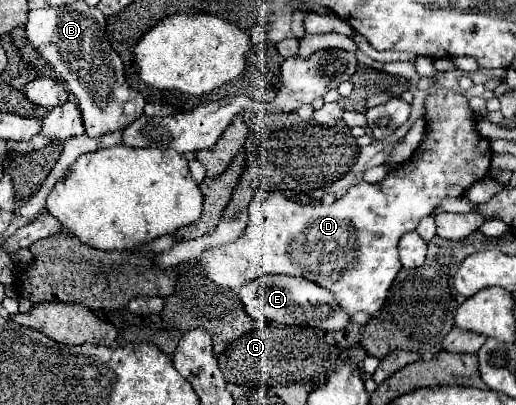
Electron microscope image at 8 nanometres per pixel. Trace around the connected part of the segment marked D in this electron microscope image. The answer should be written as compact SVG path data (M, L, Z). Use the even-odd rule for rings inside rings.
M434 90L426 98L426 118L432 124L426 128L426 136L420 148L412 154L412 158L398 166L388 178L378 184L356 184L334 204L316 204L302 206L288 200L280 192L258 192L248 206L248 226L240 238L230 244L208 248L202 252L192 264L206 278L220 278L220 288L240 290L242 284L256 280L262 274L288 274L288 276L304 276L306 280L314 280L322 288L330 288L340 308L354 316L356 312L366 312L368 316L376 316L380 312L388 288L392 286L396 274L402 264L398 260L398 240L404 232L410 232L418 226L420 218L428 216L436 210L436 204L444 196L462 196L476 180L482 180L490 168L490 140L474 134L474 118L468 108L468 100L462 94L452 90Z

